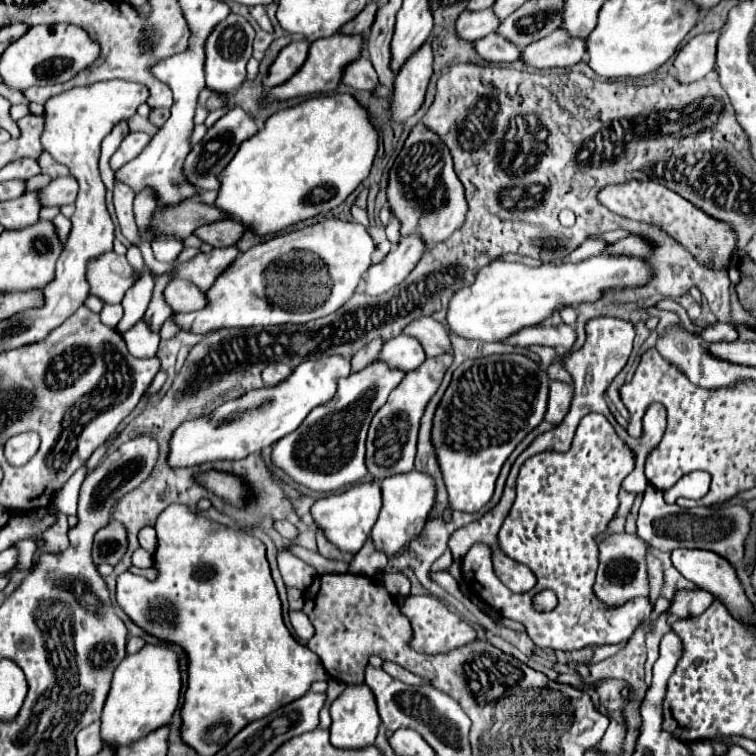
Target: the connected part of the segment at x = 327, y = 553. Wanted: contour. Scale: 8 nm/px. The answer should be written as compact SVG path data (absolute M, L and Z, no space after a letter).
M318 534L318 552L320 552L324 558L330 558L330 560L350 562L350 558L352 558L352 554L348 554L348 552L340 552L336 546L330 546L328 540L326 540L322 534Z

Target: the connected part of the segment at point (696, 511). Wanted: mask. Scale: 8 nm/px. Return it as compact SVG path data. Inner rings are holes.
M648 485L638 516L638 536L652 548L662 552L672 552L676 548L702 548L712 550L736 564L744 558L744 544L750 534L752 512L740 504L724 504L714 508L680 508L678 504L666 504L662 492Z

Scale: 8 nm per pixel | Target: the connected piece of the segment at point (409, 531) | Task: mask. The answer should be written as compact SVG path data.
M412 470L408 474L386 478L382 482L382 510L370 534L374 548L384 554L396 554L406 544L410 544L424 528L428 512L434 504L434 496L436 496L436 486L428 474Z

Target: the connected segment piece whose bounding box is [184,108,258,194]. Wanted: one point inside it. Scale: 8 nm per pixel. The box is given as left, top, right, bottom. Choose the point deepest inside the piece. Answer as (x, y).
(208, 158)

